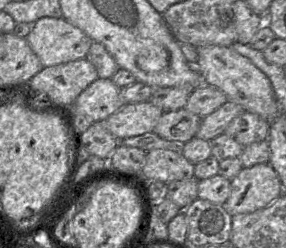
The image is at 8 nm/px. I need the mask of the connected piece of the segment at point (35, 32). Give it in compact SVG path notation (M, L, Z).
M62 18L38 19L26 40L43 67L85 58L93 40Z

